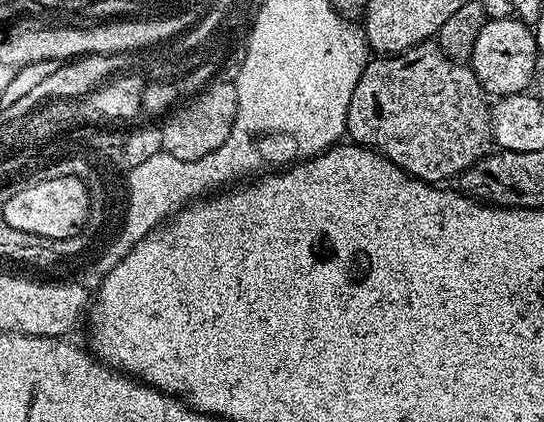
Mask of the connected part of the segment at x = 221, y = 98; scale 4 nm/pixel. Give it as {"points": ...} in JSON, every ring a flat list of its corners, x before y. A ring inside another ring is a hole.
{"points":[[232,81,216,82,209,82,203,90,187,100,189,103,185,107,177,106,172,112,177,111,165,123,159,124,163,154,178,157,178,161,198,161,206,157,206,153,214,153,214,149,218,149,218,145,230,137,230,129,238,113,238,89]]}

